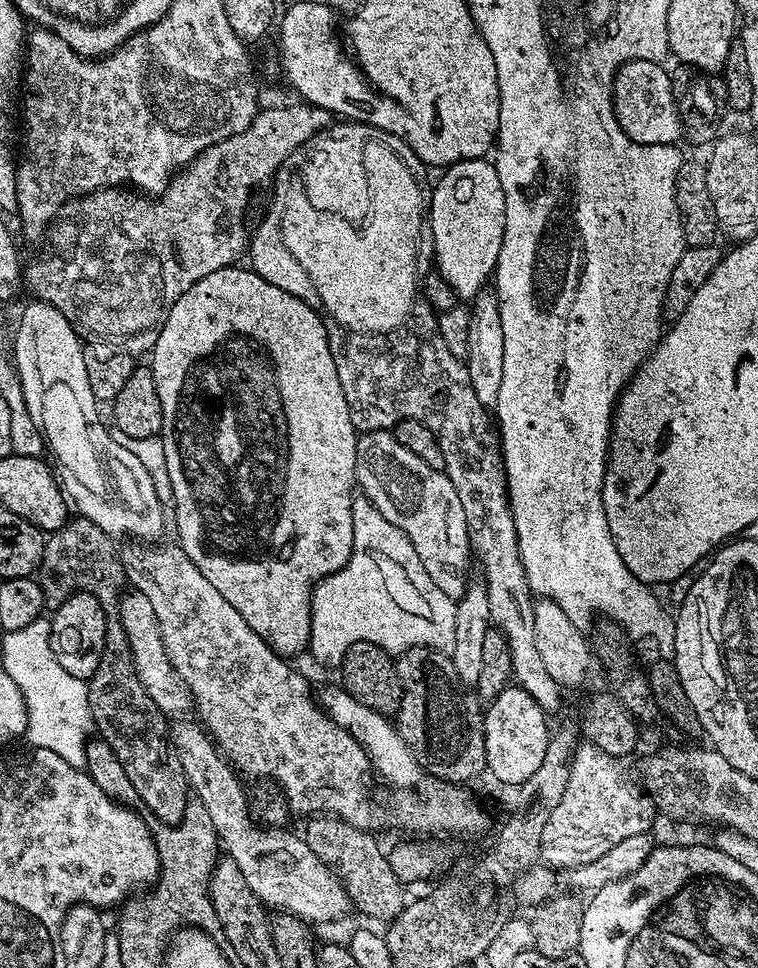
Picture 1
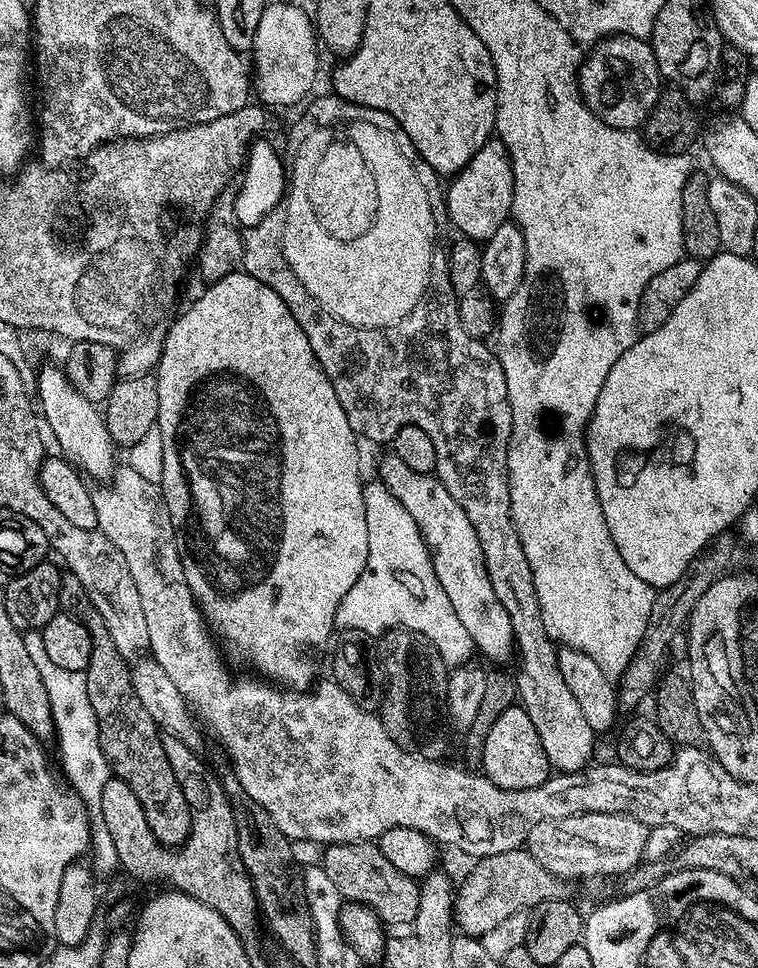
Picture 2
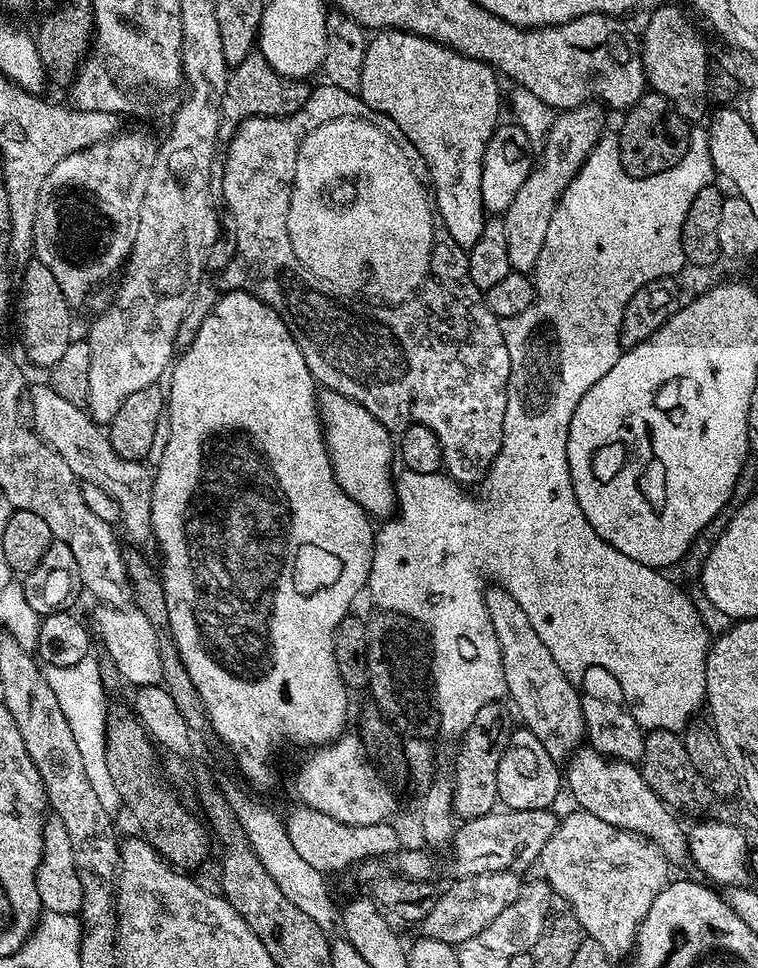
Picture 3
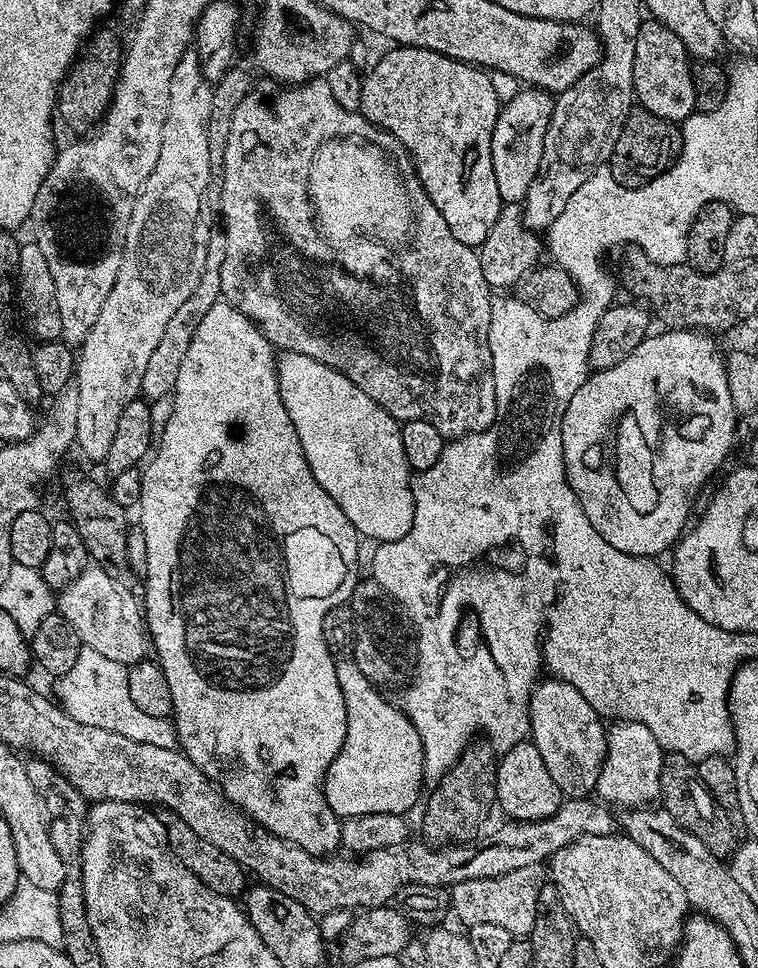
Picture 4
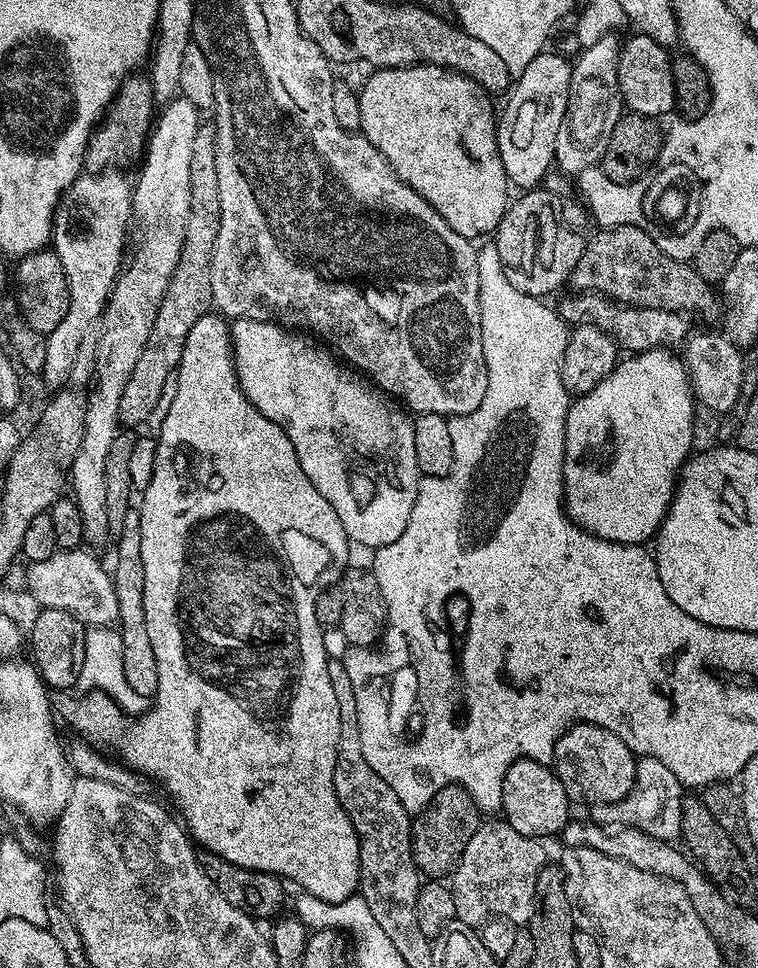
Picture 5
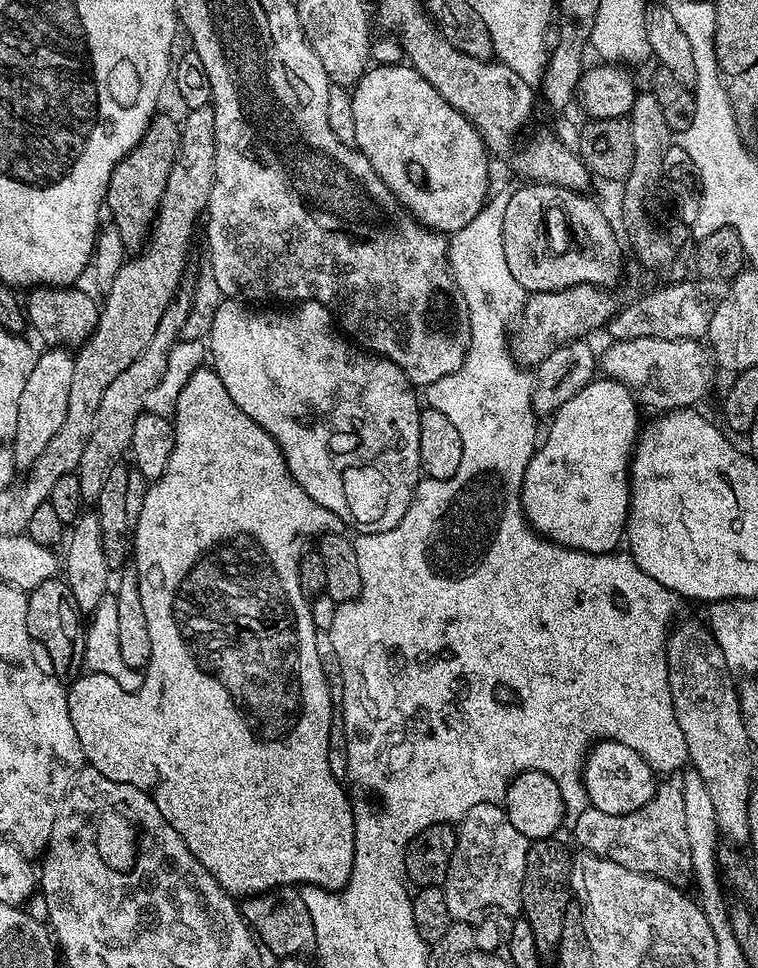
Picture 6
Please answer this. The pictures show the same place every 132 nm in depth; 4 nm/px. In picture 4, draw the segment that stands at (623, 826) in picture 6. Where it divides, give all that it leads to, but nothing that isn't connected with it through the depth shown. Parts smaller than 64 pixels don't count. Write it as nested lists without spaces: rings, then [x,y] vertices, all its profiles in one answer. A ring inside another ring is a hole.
[[[617,720],[607,729],[608,741],[595,795],[603,803],[620,810],[652,806],[660,800],[660,779],[666,755],[658,738],[640,722]]]

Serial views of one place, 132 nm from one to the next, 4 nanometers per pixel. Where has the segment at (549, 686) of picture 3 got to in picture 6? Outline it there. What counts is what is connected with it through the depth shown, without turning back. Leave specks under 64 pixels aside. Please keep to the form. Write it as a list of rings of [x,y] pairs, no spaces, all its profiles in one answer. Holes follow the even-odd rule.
[[[602,740],[592,745],[582,765],[582,779],[589,805],[611,816],[630,814],[646,806],[658,787],[654,769],[638,753],[630,750],[630,746],[622,746],[622,742],[613,740]]]

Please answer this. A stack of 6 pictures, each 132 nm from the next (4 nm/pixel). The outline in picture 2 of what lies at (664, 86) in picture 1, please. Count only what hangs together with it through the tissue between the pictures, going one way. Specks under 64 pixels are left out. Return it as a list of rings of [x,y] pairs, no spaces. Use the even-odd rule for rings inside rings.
[[[608,36],[601,40],[587,53],[578,79],[584,105],[602,122],[625,130],[636,130],[647,124],[662,91],[660,67],[651,43],[638,36]]]

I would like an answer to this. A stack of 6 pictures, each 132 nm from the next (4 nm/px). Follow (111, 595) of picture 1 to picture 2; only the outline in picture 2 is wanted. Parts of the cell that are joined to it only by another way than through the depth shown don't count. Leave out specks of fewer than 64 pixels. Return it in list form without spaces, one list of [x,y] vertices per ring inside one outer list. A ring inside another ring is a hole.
[[[71,574],[65,575],[60,582],[60,612],[82,622],[90,634],[90,662],[83,671],[86,694],[90,694],[90,706],[94,706],[96,711],[100,749],[111,775],[134,790],[134,798],[138,798],[146,814],[146,822],[160,844],[168,848],[184,844],[192,825],[190,806],[182,794],[182,786],[178,786],[178,778],[174,778],[170,758],[166,758],[162,729],[156,725],[154,718],[150,718],[138,694],[134,694],[132,669],[129,661],[118,654],[118,646],[114,646],[110,630],[106,630],[106,618],[98,614],[94,602],[90,602],[90,593]]]

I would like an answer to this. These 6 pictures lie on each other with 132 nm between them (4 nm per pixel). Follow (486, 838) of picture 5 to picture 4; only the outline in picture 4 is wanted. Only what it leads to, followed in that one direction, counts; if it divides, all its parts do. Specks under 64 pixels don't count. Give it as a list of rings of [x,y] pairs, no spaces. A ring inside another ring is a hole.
[[[544,864],[534,866],[522,866],[522,870],[510,870],[510,874],[502,874],[494,878],[474,878],[470,882],[454,884],[450,889],[450,908],[464,926],[471,926],[476,923],[489,923],[495,926],[502,926],[512,938],[524,938],[531,933],[534,922],[538,918],[536,907],[540,904],[540,891],[546,884],[546,868]]]

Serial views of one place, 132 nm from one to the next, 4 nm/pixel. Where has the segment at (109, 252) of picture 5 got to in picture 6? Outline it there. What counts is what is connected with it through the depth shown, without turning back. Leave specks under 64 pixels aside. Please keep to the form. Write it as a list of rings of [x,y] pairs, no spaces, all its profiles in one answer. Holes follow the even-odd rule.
[[[52,346],[41,351],[34,362],[34,370],[30,370],[30,378],[26,378],[26,387],[22,389],[22,398],[18,398],[18,426],[11,438],[10,447],[15,461],[21,469],[27,470],[32,463],[46,450],[50,438],[62,430],[62,422],[66,422],[66,406],[70,402],[70,382],[74,379],[74,366],[76,365],[73,353],[64,346]]]

